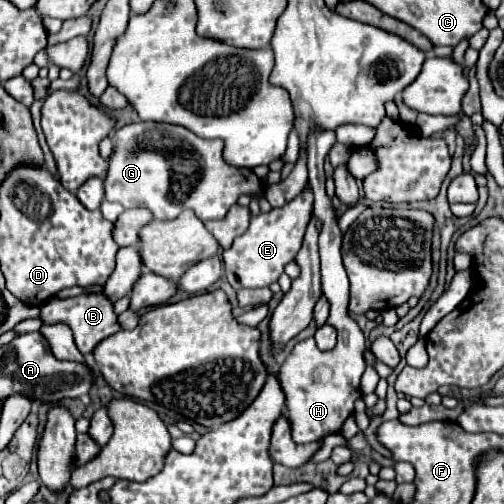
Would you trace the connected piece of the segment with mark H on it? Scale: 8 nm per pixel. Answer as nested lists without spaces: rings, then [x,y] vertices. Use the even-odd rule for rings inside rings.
[[[312,128],[310,130],[310,142],[308,142],[308,182],[314,192],[314,216],[324,222],[322,232],[320,232],[320,258],[322,258],[322,292],[326,294],[330,302],[330,316],[326,324],[334,326],[338,330],[338,344],[330,352],[318,350],[314,338],[298,342],[288,358],[284,360],[278,380],[282,386],[282,392],[286,396],[286,408],[284,416],[290,422],[292,428],[292,440],[296,444],[310,444],[310,442],[320,442],[330,434],[340,432],[342,424],[346,418],[354,412],[354,402],[362,396],[360,392],[360,378],[366,370],[364,362],[364,348],[366,340],[358,324],[350,318],[348,314],[348,300],[350,300],[350,282],[346,276],[346,270],[342,266],[342,256],[340,256],[340,244],[342,244],[342,234],[334,216],[334,206],[332,200],[326,196],[324,190],[324,158],[328,156],[330,148],[336,142],[334,130],[322,130],[322,128]]]

